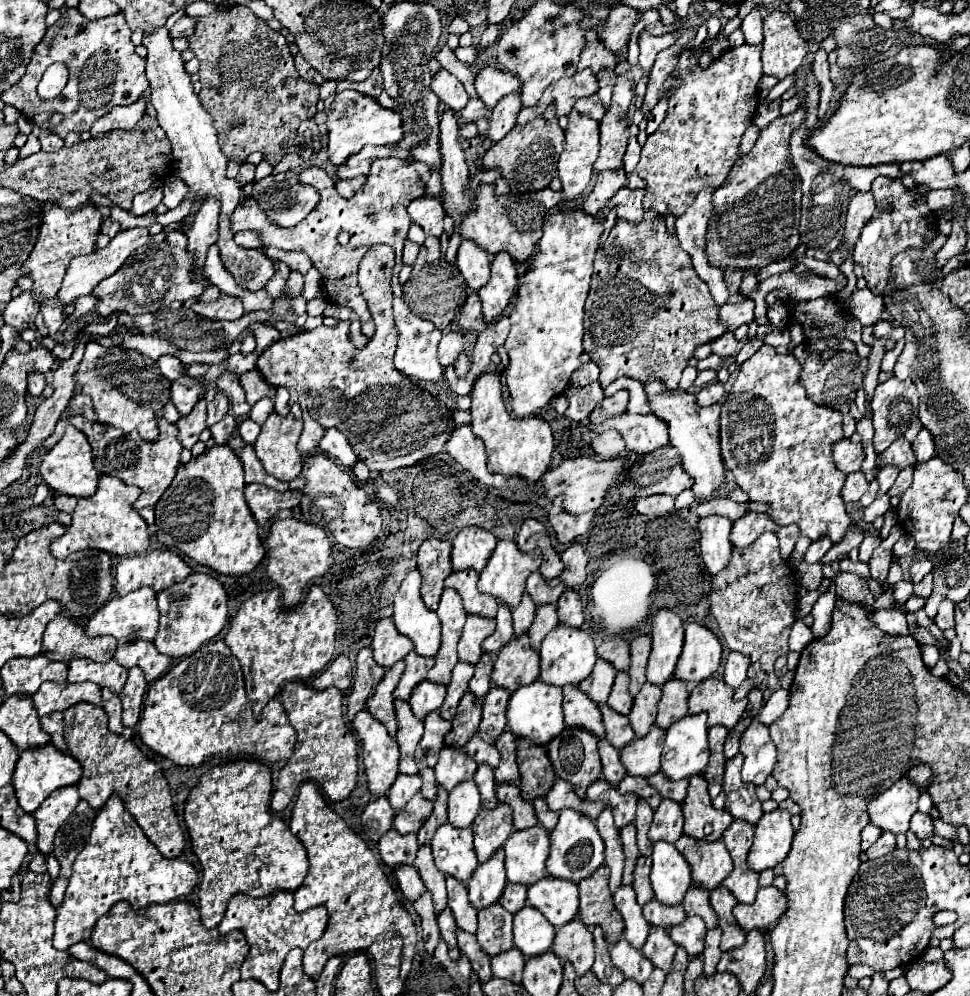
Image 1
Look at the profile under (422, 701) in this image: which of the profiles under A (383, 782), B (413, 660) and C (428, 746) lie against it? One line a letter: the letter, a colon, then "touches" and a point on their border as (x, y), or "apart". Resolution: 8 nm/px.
A: apart
B: touches (415, 688)
C: touches (429, 713)

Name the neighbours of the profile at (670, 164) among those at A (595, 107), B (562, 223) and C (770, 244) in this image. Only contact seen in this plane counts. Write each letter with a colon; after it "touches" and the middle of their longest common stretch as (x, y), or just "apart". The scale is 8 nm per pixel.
A: apart
B: apart
C: touches (729, 173)

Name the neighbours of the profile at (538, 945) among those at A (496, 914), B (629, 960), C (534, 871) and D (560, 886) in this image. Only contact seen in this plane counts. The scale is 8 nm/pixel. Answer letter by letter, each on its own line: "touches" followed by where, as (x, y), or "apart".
A: touches (511, 931)
B: apart
C: apart
D: touches (542, 915)

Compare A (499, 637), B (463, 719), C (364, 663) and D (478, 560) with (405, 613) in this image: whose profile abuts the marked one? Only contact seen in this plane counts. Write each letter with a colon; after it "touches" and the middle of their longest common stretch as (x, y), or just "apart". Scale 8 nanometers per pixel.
A: apart
B: apart
C: apart
D: apart

